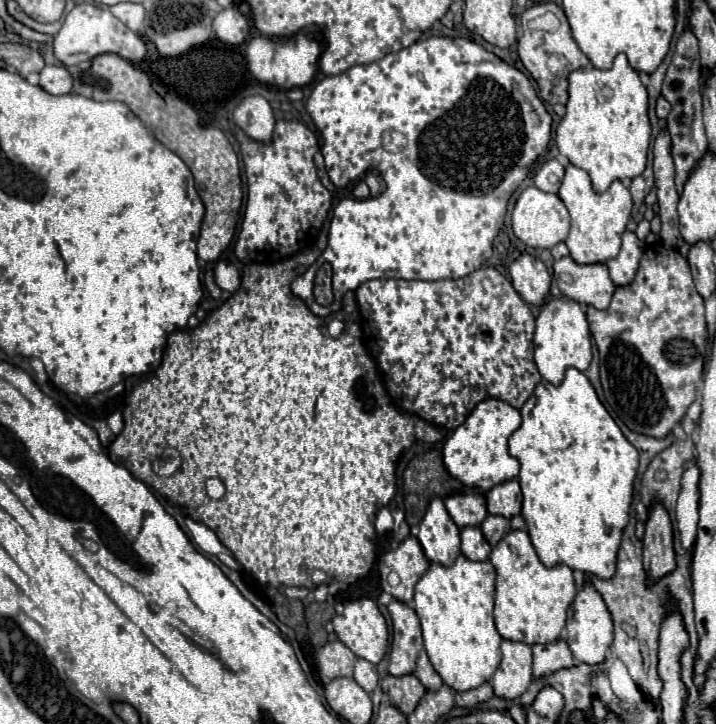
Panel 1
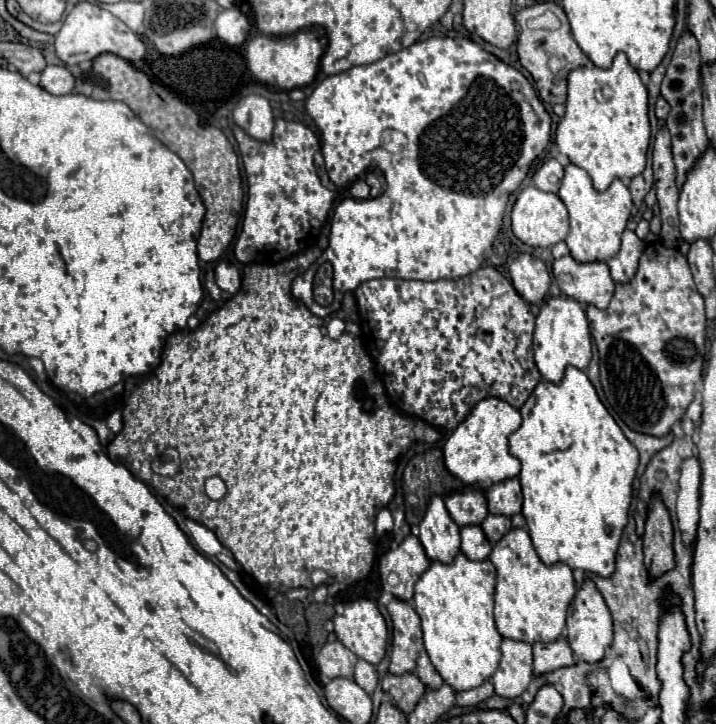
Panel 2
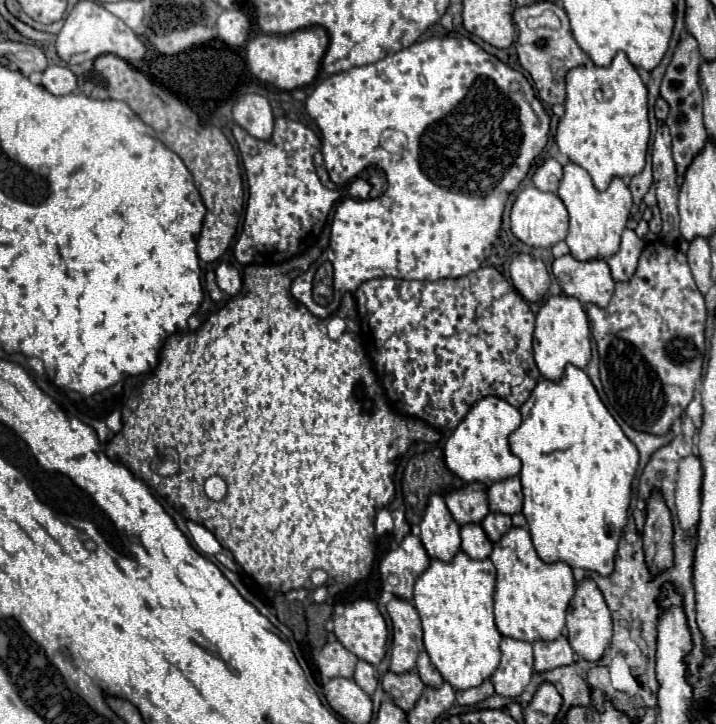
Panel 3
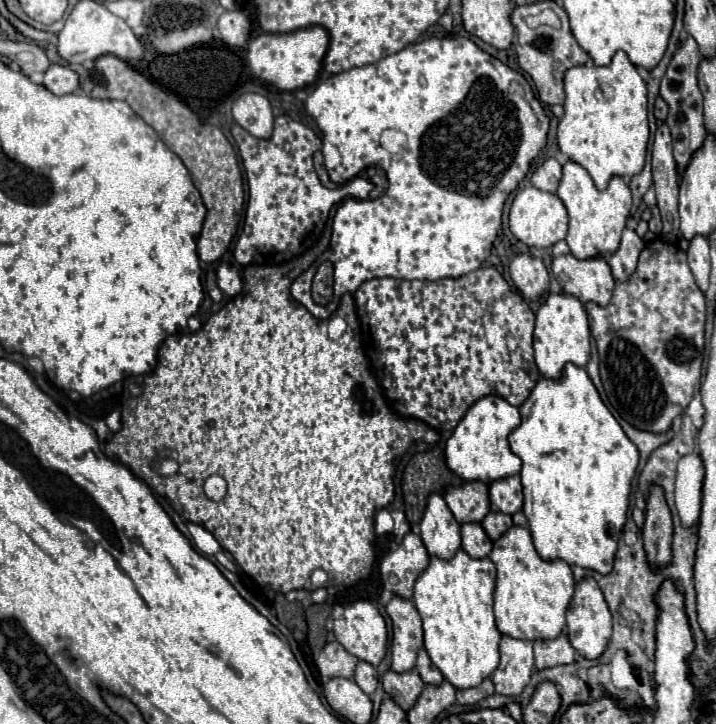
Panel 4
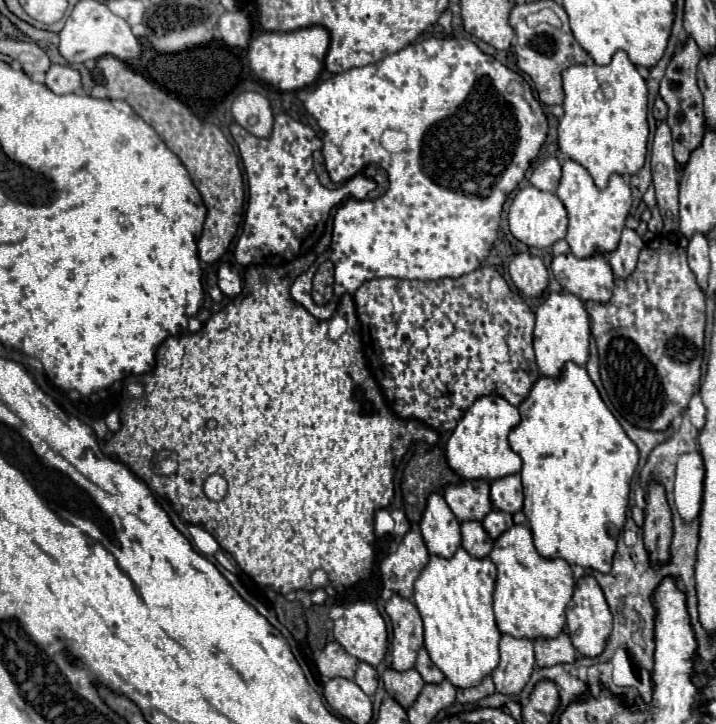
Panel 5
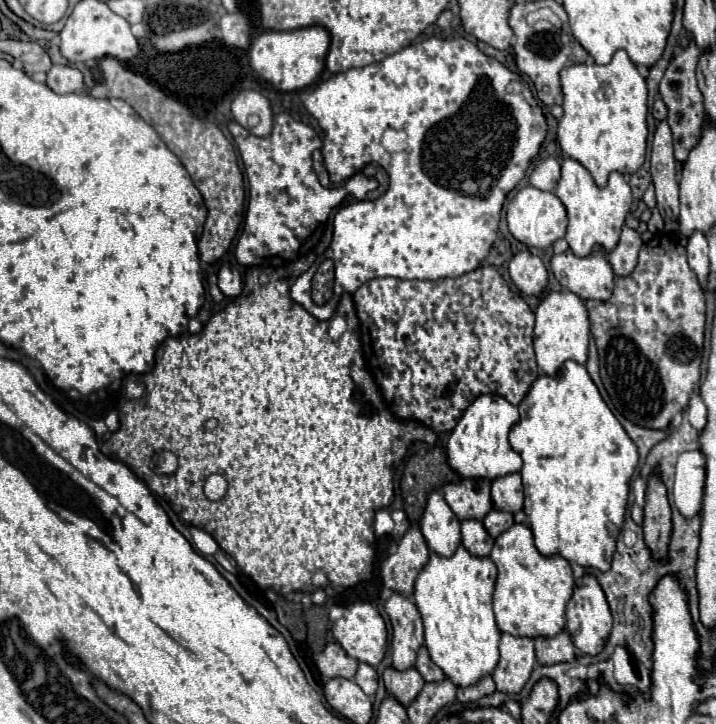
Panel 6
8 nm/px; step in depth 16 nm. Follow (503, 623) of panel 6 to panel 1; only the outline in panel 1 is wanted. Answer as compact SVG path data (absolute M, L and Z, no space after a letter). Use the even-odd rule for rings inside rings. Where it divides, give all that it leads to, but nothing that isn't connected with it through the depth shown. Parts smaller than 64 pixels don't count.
M508 532L490 554L490 562L496 568L496 604L494 622L502 638L526 642L526 644L548 644L562 636L566 626L568 608L576 596L572 570L566 564L544 566L534 552L528 532Z

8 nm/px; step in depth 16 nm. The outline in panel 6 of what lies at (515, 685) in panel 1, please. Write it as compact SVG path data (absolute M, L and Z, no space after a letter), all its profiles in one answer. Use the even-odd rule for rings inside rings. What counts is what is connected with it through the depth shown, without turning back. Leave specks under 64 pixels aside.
M504 632L500 640L500 662L492 672L496 690L506 694L518 694L530 678L534 662L534 640L528 636L518 638Z

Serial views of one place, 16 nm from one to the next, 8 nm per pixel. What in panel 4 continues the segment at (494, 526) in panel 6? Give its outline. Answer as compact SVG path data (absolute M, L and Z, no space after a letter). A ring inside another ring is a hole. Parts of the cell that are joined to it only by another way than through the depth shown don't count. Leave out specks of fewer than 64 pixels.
M490 512L484 520L482 520L482 528L486 530L486 534L492 540L498 540L508 528L512 528L512 516L504 514L504 512Z

